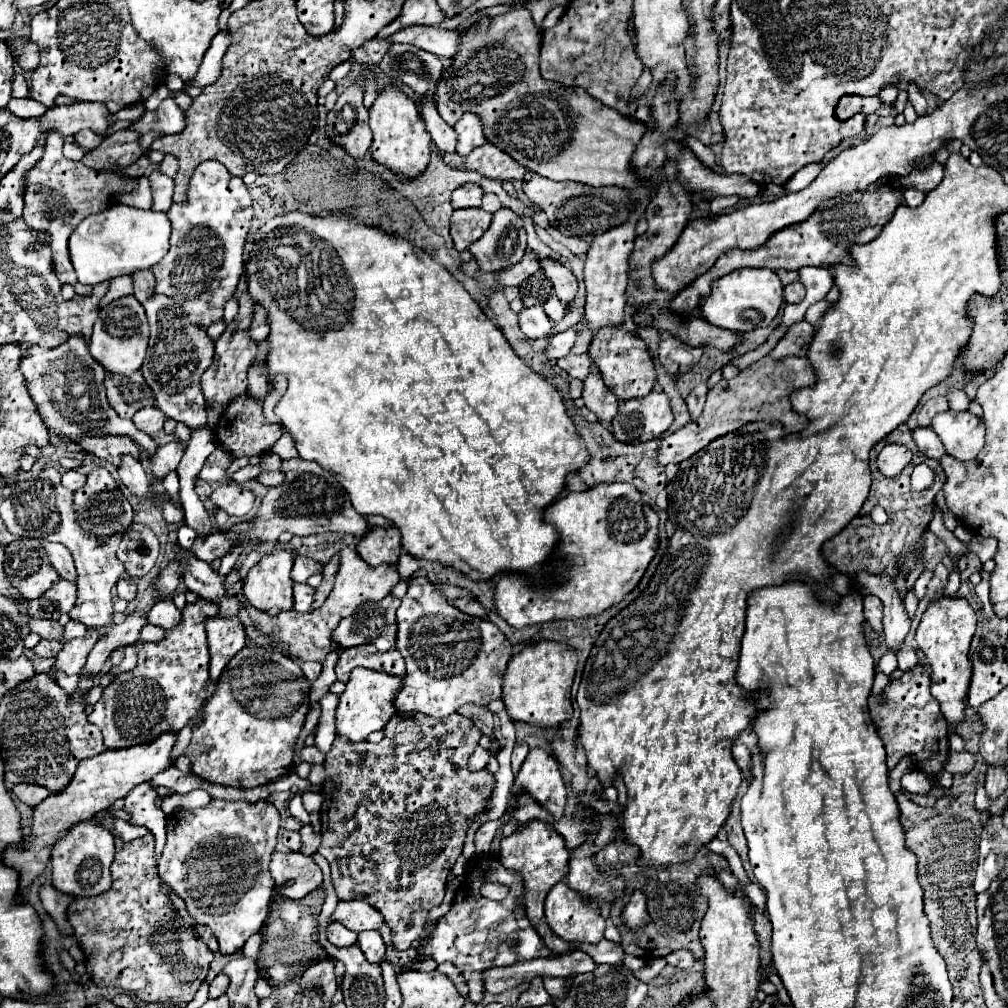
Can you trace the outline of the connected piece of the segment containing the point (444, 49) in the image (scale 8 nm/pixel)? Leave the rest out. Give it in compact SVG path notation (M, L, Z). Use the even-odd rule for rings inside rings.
M411 26L395 32L389 36L391 42L403 42L403 44L415 44L417 48L423 48L443 60L451 60L457 54L459 40L457 30L443 30L443 28L427 28L427 26Z

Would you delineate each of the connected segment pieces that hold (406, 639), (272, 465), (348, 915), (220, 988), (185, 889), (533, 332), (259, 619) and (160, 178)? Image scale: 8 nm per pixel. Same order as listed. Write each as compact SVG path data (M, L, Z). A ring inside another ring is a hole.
M417 576L409 582L409 590L401 598L401 606L397 608L397 628L397 650L407 662L407 676L395 700L397 712L421 712L427 716L445 718L457 712L463 704L471 702L487 706L491 700L501 698L503 672L511 658L509 640L489 620L479 620L451 606L441 590L425 576Z
M267 452L267 454L261 454L259 466L261 466L261 472L269 472L269 470L279 470L279 468L281 468L281 462L283 462L283 460L281 460L277 454Z
M363 900L339 902L333 912L333 918L357 934L365 930L379 930L379 926L385 922L381 912Z
M219 974L211 984L209 984L209 998L219 998L225 990L227 990L227 976L225 974Z
M211 800L203 808L183 810L177 808L167 816L167 844L161 858L161 878L185 900L189 914L197 924L207 924L219 940L223 954L237 952L251 934L257 934L269 914L271 894L275 890L273 876L269 872L271 854L277 846L281 816L279 810L267 802L223 802Z
M533 306L533 308L527 308L525 312L521 312L519 326L521 326L523 334L531 340L547 338L551 334L551 328L553 328L551 320L543 312L543 306Z
M345 546L339 554L341 554L341 562L339 562L335 586L333 586L331 594L327 596L325 604L317 610L303 612L303 614L297 610L287 610L287 612L279 612L279 614L271 616L265 610L257 610L251 604L241 602L241 606L251 616L255 630L259 630L263 636L271 638L269 648L277 650L277 644L283 644L287 648L287 656L295 658L297 662L309 662L309 660L323 662L327 652L331 652L331 648L333 648L333 630L339 626L341 618L351 616L365 602L383 600L391 592L391 588L399 582L397 568L387 568L387 564L369 566L367 562L361 560L361 556L351 546Z
M153 170L149 174L151 190L153 190L153 210L165 212L171 206L171 196L173 196L173 180L159 170Z

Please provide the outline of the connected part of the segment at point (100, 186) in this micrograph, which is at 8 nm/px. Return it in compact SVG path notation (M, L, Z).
M53 132L45 140L43 148L43 158L25 174L25 190L23 190L23 200L25 200L25 210L23 210L23 222L33 228L33 230L47 230L51 232L51 252L53 252L53 274L59 278L61 284L71 284L75 286L75 292L81 296L91 296L91 288L79 284L75 270L71 268L69 260L69 250L67 250L67 240L71 232L79 226L79 222L91 212L101 212L109 208L111 204L117 202L117 198L125 192L131 192L137 188L139 178L127 178L127 176L117 176L109 172L95 172L87 168L83 162L73 162L67 160L61 154L63 148L63 138L61 134Z

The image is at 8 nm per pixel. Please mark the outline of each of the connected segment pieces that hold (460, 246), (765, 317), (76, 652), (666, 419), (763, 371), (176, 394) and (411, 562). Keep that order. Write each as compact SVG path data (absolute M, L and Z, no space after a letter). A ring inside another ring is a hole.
M459 208L451 216L451 238L459 252L479 240L491 224L491 214L481 208Z
M743 268L725 274L713 284L711 294L701 302L701 312L711 324L723 324L723 328L733 332L753 330L757 324L769 326L777 316L783 302L783 284L773 270Z
M89 630L83 638L65 642L55 656L55 664L49 670L49 676L55 678L57 674L79 674L79 668L83 668L83 660L87 660L87 652L91 652L91 648L95 646L95 640L99 640L99 632Z
M653 390L645 398L621 402L611 426L619 442L647 442L663 436L671 422L673 412L669 398Z
M769 356L761 358L759 362L751 364L749 368L741 370L733 380L719 380L713 388L709 388L705 410L697 420L691 420L671 436L661 438L661 444L657 448L655 462L665 464L679 464L705 448L711 440L737 432L741 426L753 420L767 420L767 422L781 422L787 432L801 432L807 424L805 416L799 416L791 412L789 394L795 388L813 384L815 376L811 372L811 364L807 364L805 356L787 356L783 360L773 360Z
M139 270L131 274L133 278L133 296L141 302L147 312L151 338L149 350L141 366L141 374L147 384L153 388L157 398L157 408L169 418L187 424L191 430L207 426L207 410L203 410L203 392L199 388L199 376L211 366L213 342L207 338L205 330L195 328L179 304L171 298L155 294L155 278L151 270Z
M403 553L399 557L397 568L401 578L408 578L419 569L419 561L410 554Z

